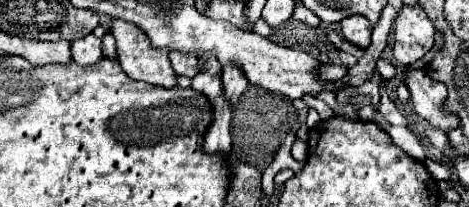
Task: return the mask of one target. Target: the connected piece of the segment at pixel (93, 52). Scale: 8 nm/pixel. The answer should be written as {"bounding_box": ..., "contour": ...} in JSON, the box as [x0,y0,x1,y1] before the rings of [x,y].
{"bounding_box":[70,34,102,66],"contour":[[[88,34],[86,38],[74,40],[70,42],[70,52],[72,52],[72,60],[80,66],[90,66],[96,64],[102,58],[102,48],[100,48],[102,40],[96,38],[94,34]]]}

